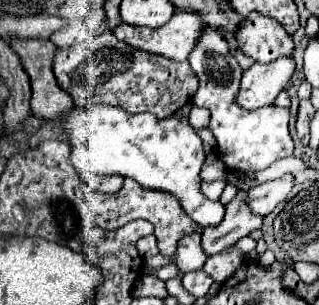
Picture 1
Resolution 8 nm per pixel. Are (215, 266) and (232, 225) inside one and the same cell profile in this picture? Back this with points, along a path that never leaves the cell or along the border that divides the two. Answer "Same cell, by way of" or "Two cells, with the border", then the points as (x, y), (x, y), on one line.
Two cells, with the border (208, 257), (216, 256), (217, 254), (220, 254), (223, 250), (232, 247), (233, 244), (236, 244)

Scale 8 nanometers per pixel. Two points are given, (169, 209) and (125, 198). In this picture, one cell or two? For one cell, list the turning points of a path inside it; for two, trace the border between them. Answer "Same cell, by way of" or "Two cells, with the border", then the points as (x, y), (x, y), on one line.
Same cell, by way of (165, 200), (135, 201)

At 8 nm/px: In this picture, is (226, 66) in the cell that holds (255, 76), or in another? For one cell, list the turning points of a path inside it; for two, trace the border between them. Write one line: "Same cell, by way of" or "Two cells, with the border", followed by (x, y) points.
Two cells, with the border (243, 70), (242, 77), (240, 77), (239, 92), (236, 93), (235, 102), (241, 108), (244, 108), (248, 111), (273, 105)

